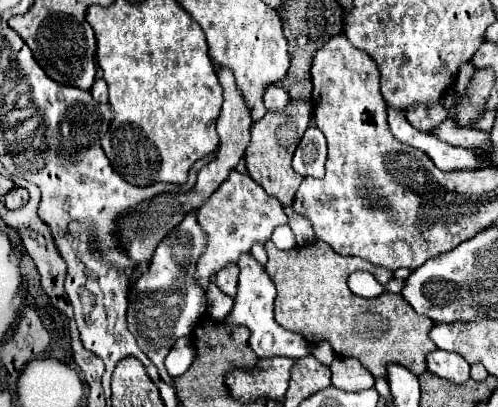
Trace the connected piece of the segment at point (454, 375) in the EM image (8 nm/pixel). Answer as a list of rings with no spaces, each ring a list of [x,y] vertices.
[[[439,350],[429,352],[427,370],[455,384],[465,384],[469,378],[469,364],[459,354],[453,354],[453,352],[439,352]]]

